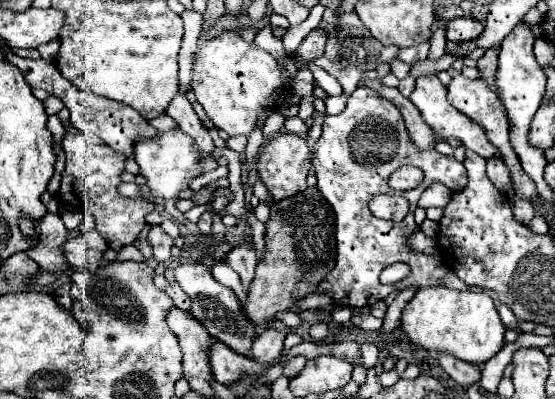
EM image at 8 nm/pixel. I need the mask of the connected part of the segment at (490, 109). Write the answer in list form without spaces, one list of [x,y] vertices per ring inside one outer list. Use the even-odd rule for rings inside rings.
[[[457,73],[451,83],[447,85],[447,91],[449,91],[449,103],[461,111],[463,115],[471,117],[475,123],[479,123],[485,133],[487,133],[487,139],[499,149],[501,153],[501,159],[505,161],[505,165],[509,167],[511,171],[511,181],[513,181],[513,189],[519,197],[525,197],[525,199],[531,199],[531,203],[535,205],[535,185],[531,185],[531,179],[527,177],[527,173],[523,173],[521,165],[519,165],[519,157],[517,153],[513,151],[513,145],[511,145],[511,139],[509,139],[509,119],[507,119],[507,111],[499,99],[499,95],[491,89],[491,85],[477,77],[477,79],[467,79],[463,73]]]

